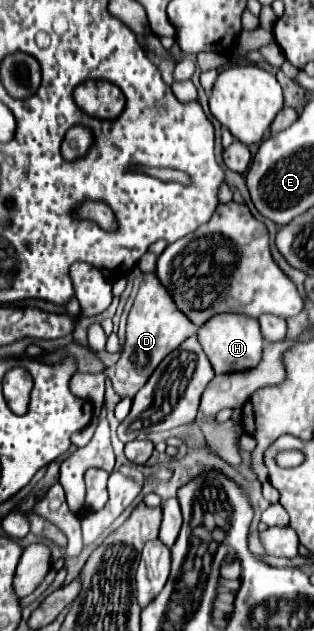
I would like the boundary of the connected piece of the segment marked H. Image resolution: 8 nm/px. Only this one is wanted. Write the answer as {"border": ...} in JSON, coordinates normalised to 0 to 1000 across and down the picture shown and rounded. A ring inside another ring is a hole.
{"border":[[[739,496],[688,499],[688,502],[675,502],[675,509],[662,509],[662,515],[643,515],[631,521],[631,540],[650,553],[650,559],[662,563],[688,594],[790,588],[790,585],[809,585],[834,572],[841,534],[828,528],[822,506],[764,502],[764,499],[739,499]]]}

